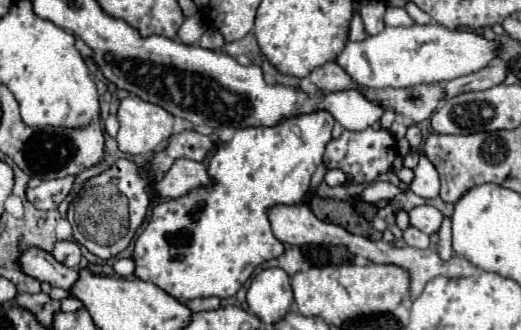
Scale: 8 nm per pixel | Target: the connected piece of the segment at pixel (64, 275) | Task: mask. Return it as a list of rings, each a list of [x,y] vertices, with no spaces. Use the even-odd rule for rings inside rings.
[[[26,250],[18,266],[28,276],[34,276],[40,282],[48,282],[50,286],[58,286],[64,290],[70,290],[78,280],[78,268],[62,266],[58,260],[54,260],[52,254],[46,254],[44,250]]]

